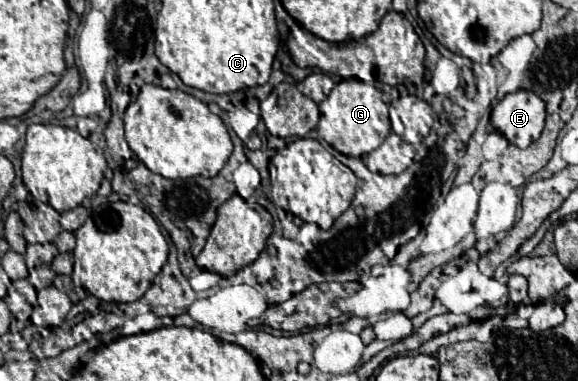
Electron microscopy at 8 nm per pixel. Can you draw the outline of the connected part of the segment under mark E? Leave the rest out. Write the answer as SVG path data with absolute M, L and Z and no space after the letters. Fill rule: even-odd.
M518 89L508 93L494 109L492 109L492 125L516 147L524 149L534 143L546 119L546 103L526 89Z

